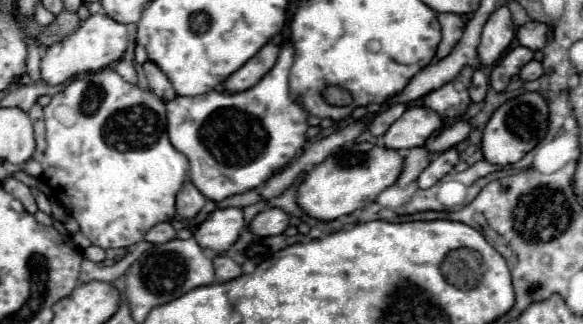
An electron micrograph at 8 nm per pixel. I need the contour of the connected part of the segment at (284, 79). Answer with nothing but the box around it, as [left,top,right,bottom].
[166,41,308,201]

